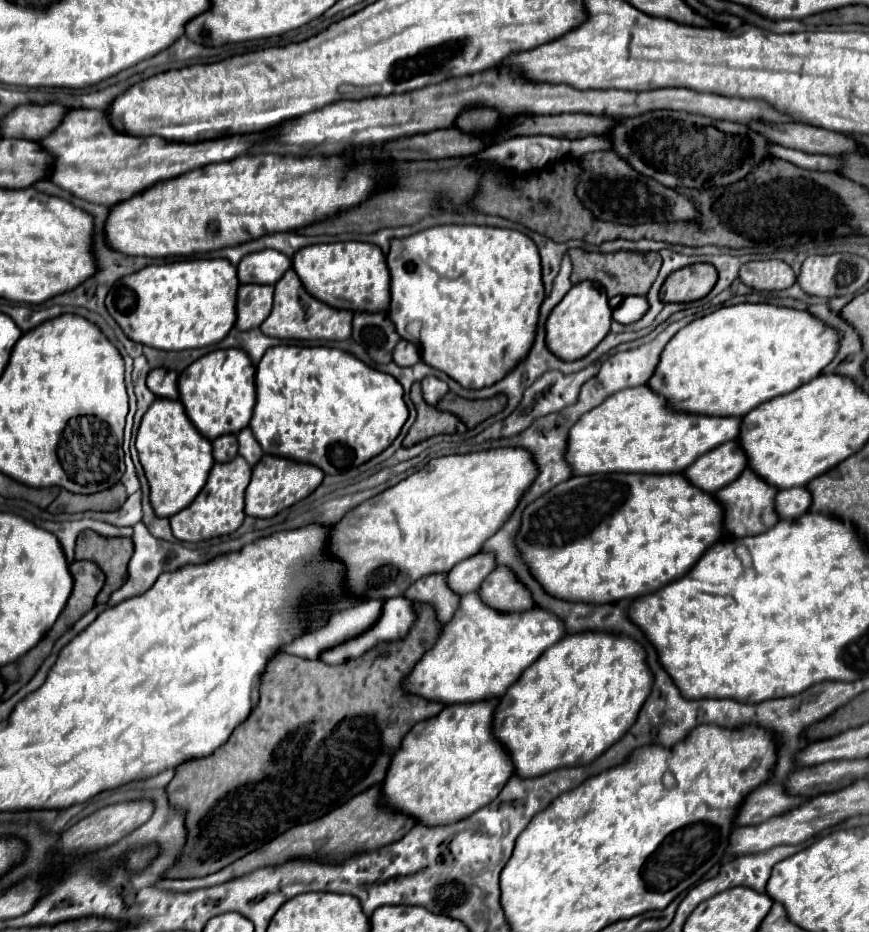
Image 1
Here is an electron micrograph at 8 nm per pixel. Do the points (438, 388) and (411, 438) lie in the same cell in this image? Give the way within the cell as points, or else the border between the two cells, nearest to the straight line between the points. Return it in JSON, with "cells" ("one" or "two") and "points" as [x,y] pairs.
{"cells":"two","points":[[421,381],[421,389],[423,392],[424,400],[426,400],[428,404],[435,406]]}

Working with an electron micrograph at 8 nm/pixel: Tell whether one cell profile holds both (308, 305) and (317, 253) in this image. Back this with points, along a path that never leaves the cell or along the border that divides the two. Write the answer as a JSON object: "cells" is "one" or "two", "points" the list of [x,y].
{"cells":"two","points":[[295,272],[297,272],[298,278],[302,281],[306,292],[309,292],[314,298],[321,300],[324,304],[329,304]]}

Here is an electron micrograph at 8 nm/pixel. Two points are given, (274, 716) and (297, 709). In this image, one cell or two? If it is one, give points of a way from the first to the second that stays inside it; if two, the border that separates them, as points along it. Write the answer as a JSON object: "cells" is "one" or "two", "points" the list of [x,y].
{"cells":"one","points":[[287,702]]}

